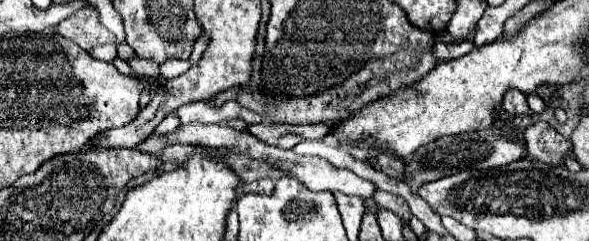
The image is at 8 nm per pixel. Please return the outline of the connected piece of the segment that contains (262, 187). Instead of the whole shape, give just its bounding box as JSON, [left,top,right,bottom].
[243,178,275,194]

